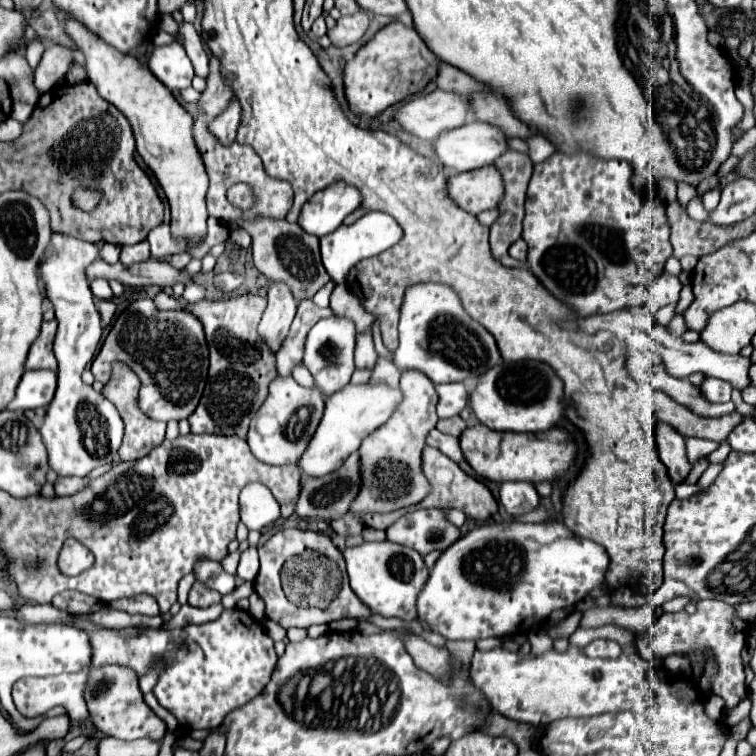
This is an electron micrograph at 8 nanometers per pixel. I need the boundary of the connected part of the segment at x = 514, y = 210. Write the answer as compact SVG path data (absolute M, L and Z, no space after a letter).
M505 152L497 162L495 166L501 170L503 174L503 180L505 180L505 198L503 198L503 204L499 206L499 220L491 226L491 252L495 256L495 260L499 260L503 266L507 268L527 268L525 262L519 262L519 260L513 260L507 250L509 246L521 238L521 224L523 224L523 216L525 216L525 192L527 192L527 184L529 184L529 178L531 178L531 172L533 172L533 162L521 154L521 152Z

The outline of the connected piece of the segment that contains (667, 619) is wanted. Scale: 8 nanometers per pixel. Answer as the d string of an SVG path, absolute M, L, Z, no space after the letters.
M701 600L697 602L695 614L661 614L655 626L647 632L651 636L647 640L653 654L661 658L669 654L689 654L691 650L711 650L719 662L719 674L713 680L713 692L725 700L727 708L733 708L747 696L745 670L741 664L741 650L745 646L747 632L749 624L733 616L733 606L719 600Z

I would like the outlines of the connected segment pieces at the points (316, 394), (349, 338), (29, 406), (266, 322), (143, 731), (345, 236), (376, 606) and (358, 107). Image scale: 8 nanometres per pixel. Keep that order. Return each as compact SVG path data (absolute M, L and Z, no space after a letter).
M277 376L269 386L269 396L251 420L247 434L247 444L261 462L265 464L297 464L299 456L307 450L311 436L317 430L317 424L323 416L323 394L315 388L303 388L293 378Z
M345 316L323 318L307 334L303 364L307 366L307 370L311 372L311 376L317 382L317 388L325 396L331 396L333 392L337 392L343 386L347 386L349 380L351 380L351 374L355 372L355 360L353 360L355 334L357 334L357 330L355 330L353 320L345 318Z
M27 370L19 382L15 398L9 402L13 410L37 410L49 406L57 388L57 372Z
M273 282L269 286L267 298L269 298L269 304L261 318L259 334L271 346L271 350L277 352L289 332L289 326L295 318L295 310L299 302L295 300L291 288L287 288L287 284L283 282Z
M103 666L89 674L85 702L89 716L99 732L105 736L115 736L119 740L149 738L161 742L167 732L167 724L155 716L155 712L143 702L137 674L125 666Z
M369 212L369 214L361 216L355 224L351 224L351 226L341 224L335 232L323 236L323 238L321 238L321 260L323 260L323 266L325 266L325 270L327 270L327 274L331 276L333 282L325 284L325 286L313 296L313 302L315 302L319 308L327 308L327 306L329 306L329 296L331 296L331 290L333 290L335 282L337 282L337 284L345 282L347 272L351 270L353 264L357 264L359 260L365 260L365 258L371 258L371 256L381 254L383 250L395 246L401 238L403 238L403 230L401 230L401 226L397 224L397 220L393 220L389 214L383 214L383 212Z
M383 540L383 542L363 542L359 546L347 548L343 556L347 562L351 588L363 604L367 604L375 614L381 614L381 616L397 616L403 620L417 618L415 600L429 576L429 570L419 552L401 544Z
M391 22L379 30L351 62L345 64L345 96L359 116L379 116L401 100L419 94L439 74L439 60L413 26Z

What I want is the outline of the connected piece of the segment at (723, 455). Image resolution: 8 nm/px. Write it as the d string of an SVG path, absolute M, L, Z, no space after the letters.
M723 441L716 450L707 456L707 459L710 464L723 463L729 455L729 452L731 452L730 446L727 444L727 442Z

